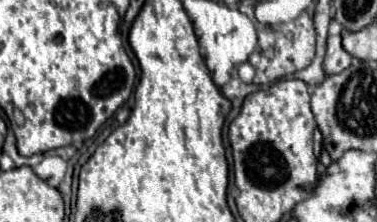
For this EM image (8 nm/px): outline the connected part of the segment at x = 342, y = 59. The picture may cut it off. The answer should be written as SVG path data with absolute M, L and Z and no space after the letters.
M341 33L329 35L329 39L327 39L325 63L323 63L325 73L335 75L335 73L345 71L349 65L351 65L351 55L349 55L349 53L343 49L343 45L341 45Z

